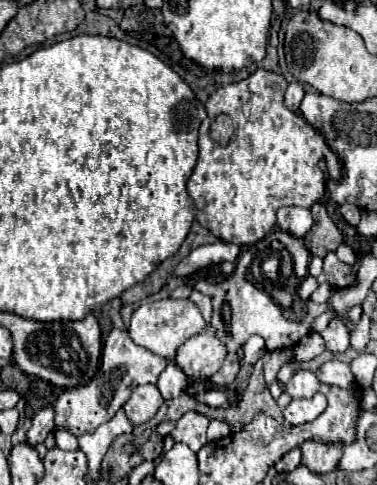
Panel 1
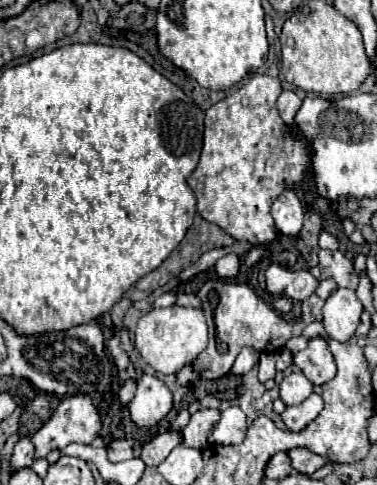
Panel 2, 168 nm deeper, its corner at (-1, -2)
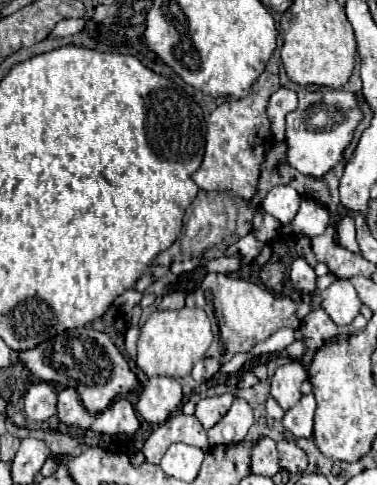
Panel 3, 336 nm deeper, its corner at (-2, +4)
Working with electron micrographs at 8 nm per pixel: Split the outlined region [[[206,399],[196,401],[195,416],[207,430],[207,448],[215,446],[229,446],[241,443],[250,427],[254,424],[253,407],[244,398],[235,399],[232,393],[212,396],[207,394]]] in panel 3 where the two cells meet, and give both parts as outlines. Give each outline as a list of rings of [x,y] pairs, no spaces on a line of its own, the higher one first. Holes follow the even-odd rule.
[[[224,393],[217,396],[207,395],[206,399],[196,401],[195,416],[205,430],[210,430],[228,413],[235,397],[232,393]]]
[[[244,398],[235,399],[228,413],[207,430],[207,448],[241,443],[254,424],[253,407]]]

